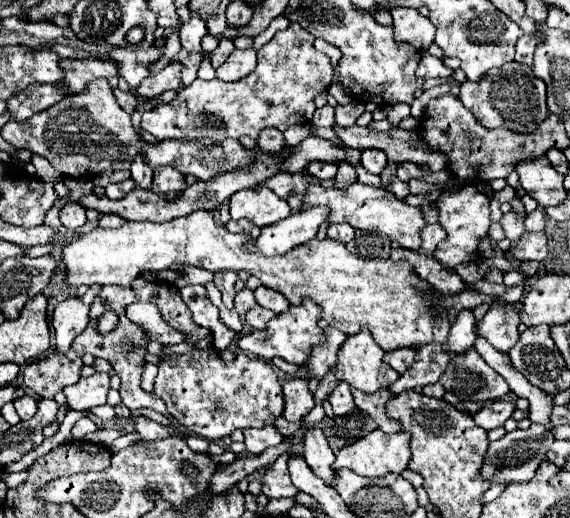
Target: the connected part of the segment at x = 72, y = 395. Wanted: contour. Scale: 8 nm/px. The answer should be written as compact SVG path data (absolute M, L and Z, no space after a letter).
M93 373L89 377L81 377L79 383L63 389L69 409L75 411L89 411L95 405L105 405L109 393L109 375L107 373Z

